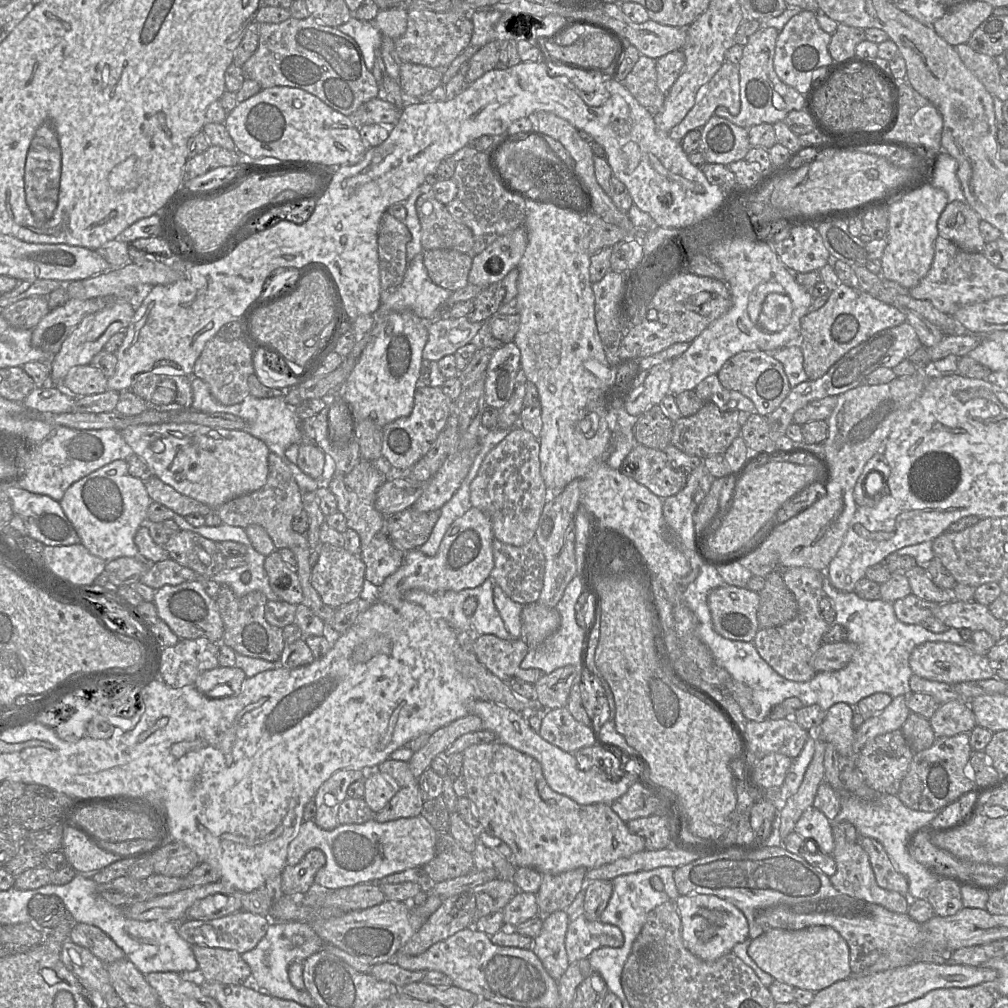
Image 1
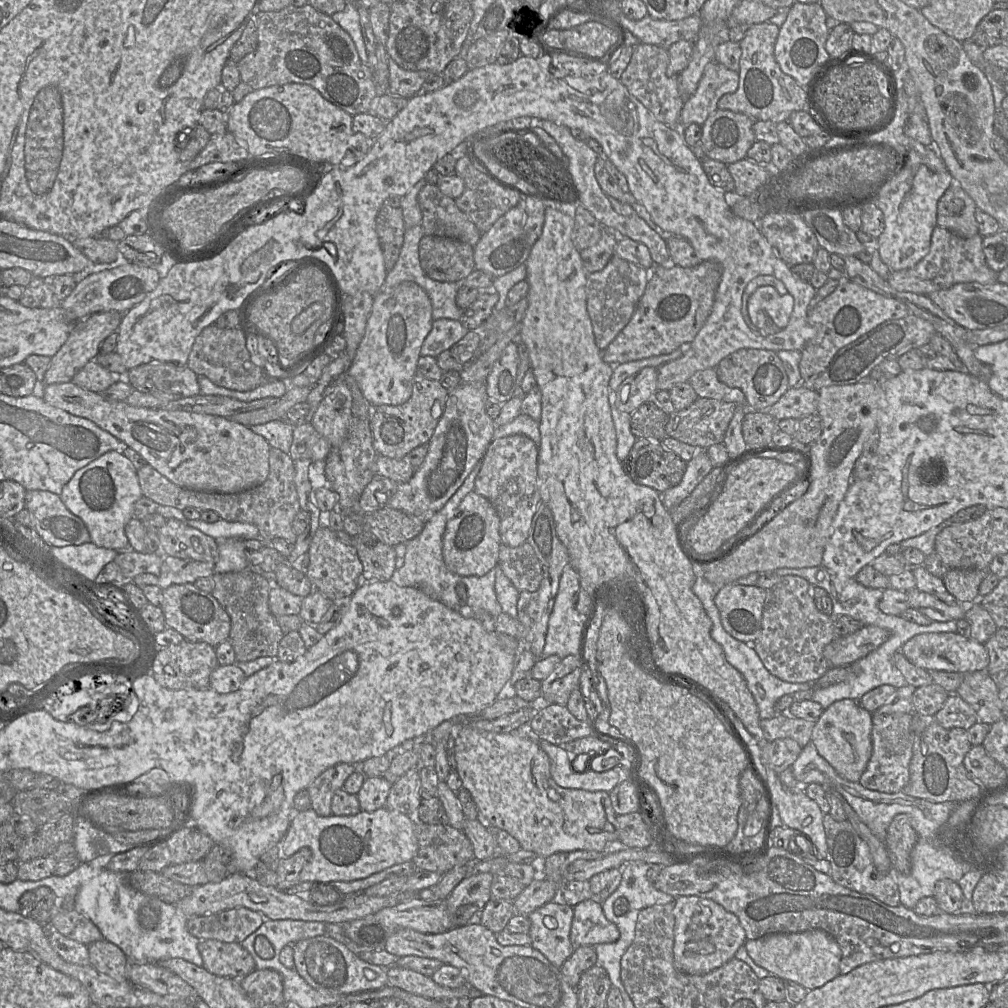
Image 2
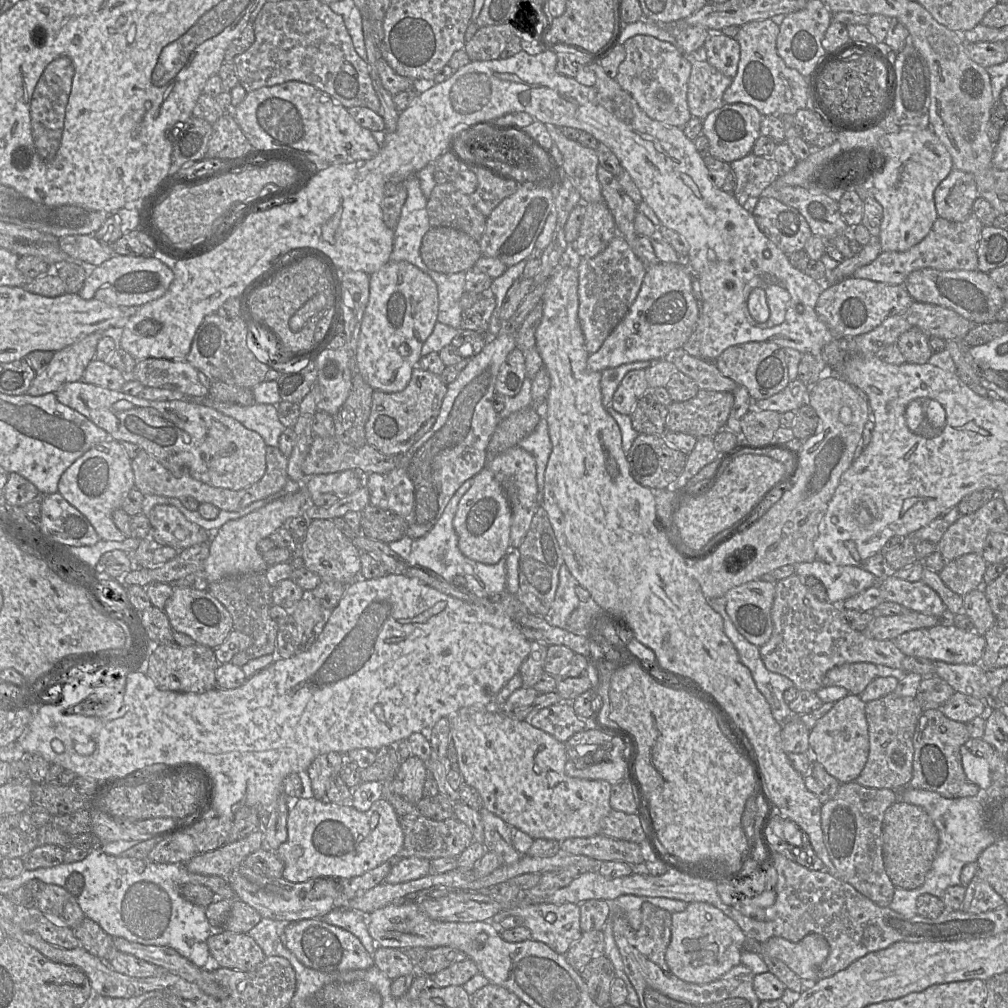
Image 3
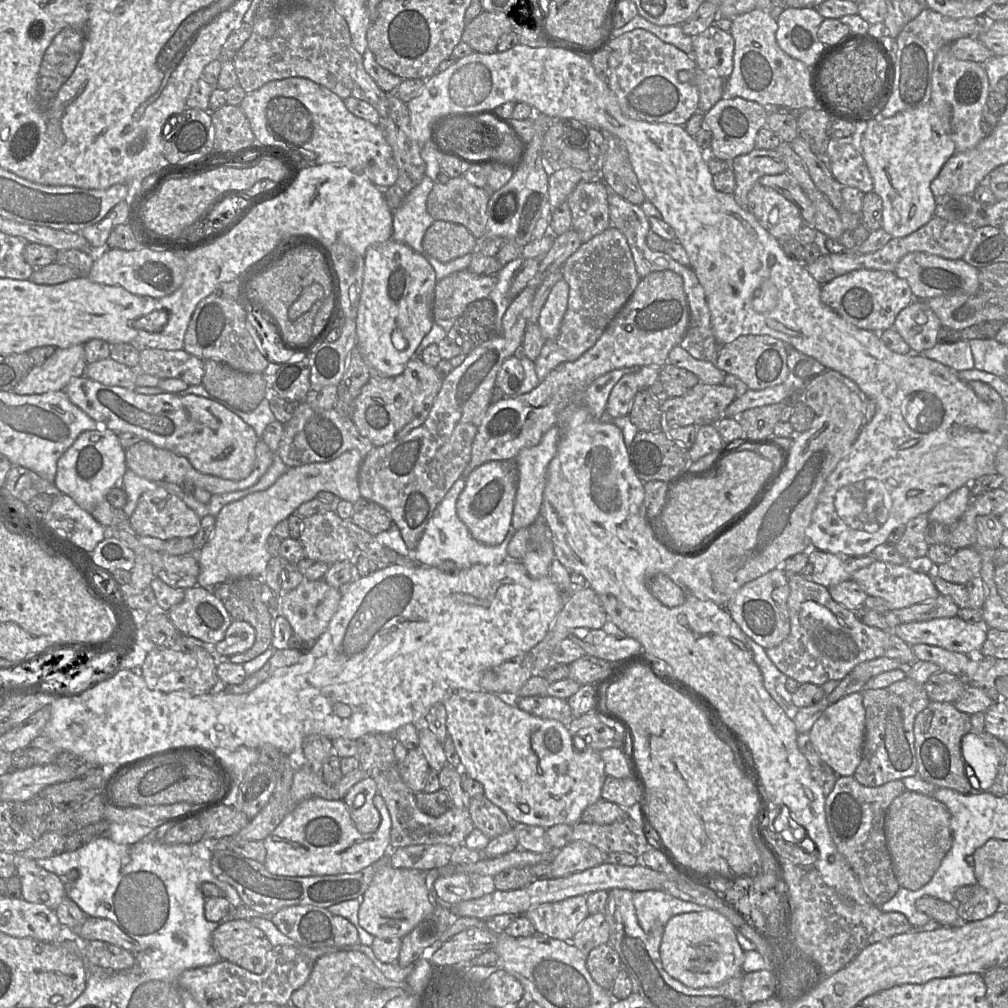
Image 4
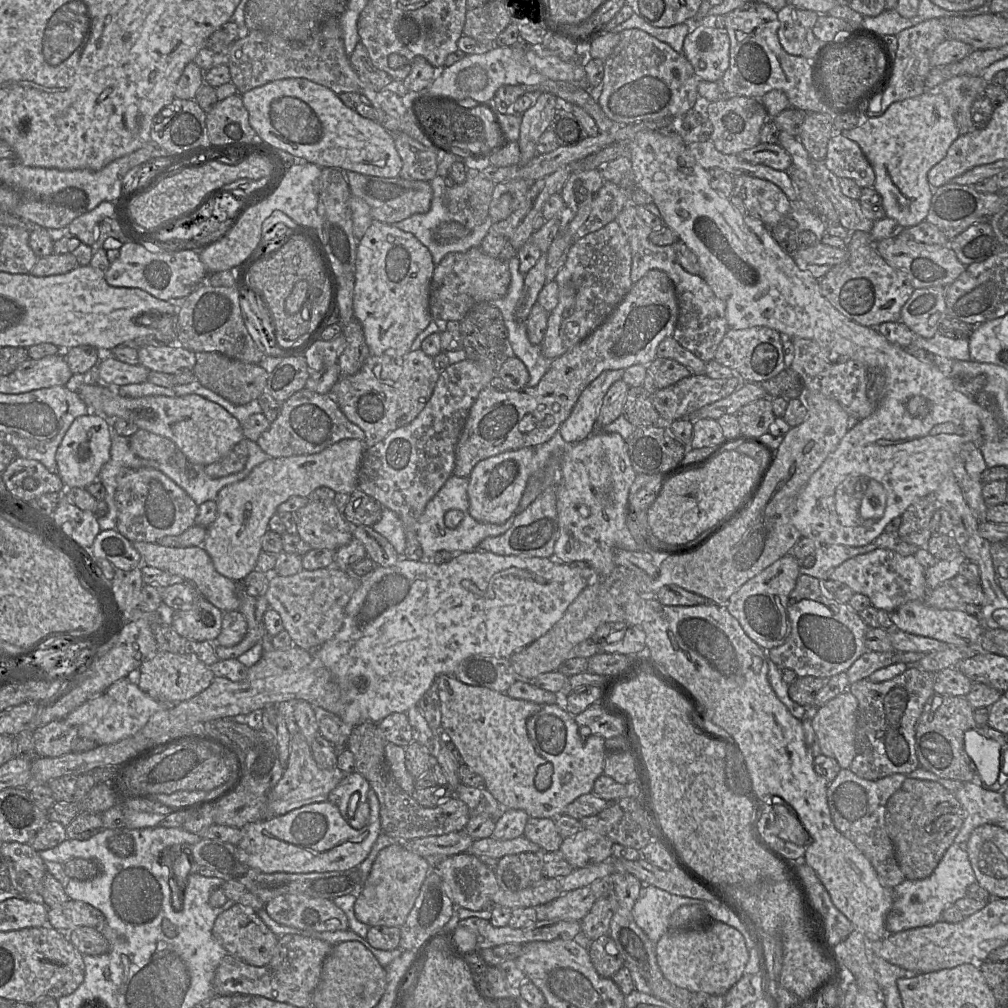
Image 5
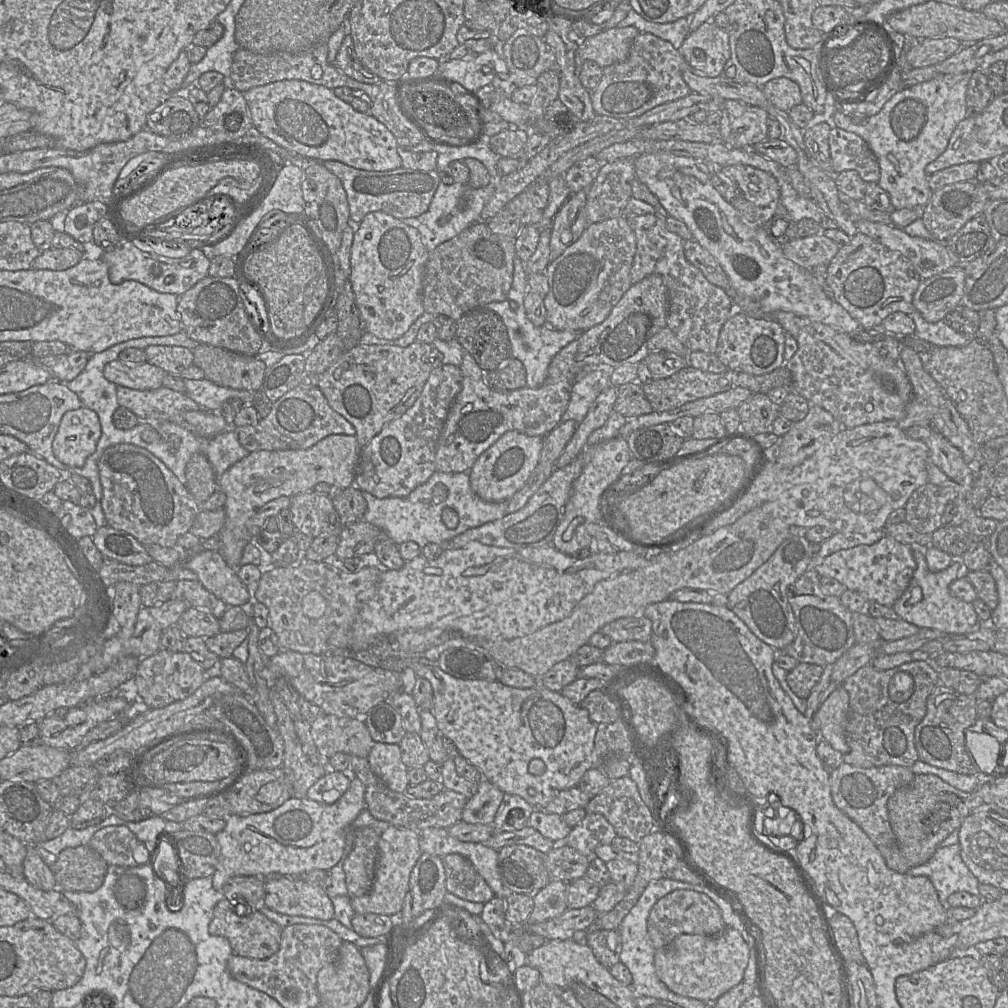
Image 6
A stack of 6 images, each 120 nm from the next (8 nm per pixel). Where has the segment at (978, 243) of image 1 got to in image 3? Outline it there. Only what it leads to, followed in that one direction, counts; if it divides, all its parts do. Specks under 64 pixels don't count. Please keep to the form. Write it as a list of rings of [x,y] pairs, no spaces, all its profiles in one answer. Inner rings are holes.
[[[953,168],[934,191],[938,217],[963,222],[973,213],[973,204],[978,197],[973,174]]]

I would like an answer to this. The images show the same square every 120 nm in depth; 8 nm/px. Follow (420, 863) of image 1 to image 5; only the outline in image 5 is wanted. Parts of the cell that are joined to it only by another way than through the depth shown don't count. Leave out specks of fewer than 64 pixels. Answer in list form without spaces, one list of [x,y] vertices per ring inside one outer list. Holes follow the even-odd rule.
[[[368,792],[370,819],[362,829],[355,829],[330,802],[306,804],[284,815],[251,822],[241,828],[242,839],[236,846],[239,859],[264,873],[309,873],[345,871],[358,867],[369,855],[382,833],[380,803],[375,792]]]

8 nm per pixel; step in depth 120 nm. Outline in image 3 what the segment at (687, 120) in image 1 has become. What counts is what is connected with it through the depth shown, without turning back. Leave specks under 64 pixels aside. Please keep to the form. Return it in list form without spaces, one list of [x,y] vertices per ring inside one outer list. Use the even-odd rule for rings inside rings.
[[[698,54],[688,58],[692,65],[687,87],[688,109],[692,116],[703,121],[724,104],[723,93],[733,78],[719,72]]]

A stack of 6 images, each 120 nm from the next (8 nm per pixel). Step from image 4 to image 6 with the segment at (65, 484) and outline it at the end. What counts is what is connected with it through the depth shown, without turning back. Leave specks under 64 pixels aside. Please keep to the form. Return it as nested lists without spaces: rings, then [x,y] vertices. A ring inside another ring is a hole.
[[[84,406],[67,411],[61,419],[53,440],[53,452],[57,459],[67,466],[83,467],[87,458],[95,452],[100,436],[101,424],[96,412]]]

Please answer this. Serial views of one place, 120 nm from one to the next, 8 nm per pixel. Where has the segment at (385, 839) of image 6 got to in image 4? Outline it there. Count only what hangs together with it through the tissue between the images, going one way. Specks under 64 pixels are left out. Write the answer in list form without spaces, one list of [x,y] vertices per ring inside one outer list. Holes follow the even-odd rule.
[[[383,866],[363,894],[359,907],[359,924],[378,938],[404,937],[429,915],[435,907],[435,897],[427,886],[426,872],[409,868]]]

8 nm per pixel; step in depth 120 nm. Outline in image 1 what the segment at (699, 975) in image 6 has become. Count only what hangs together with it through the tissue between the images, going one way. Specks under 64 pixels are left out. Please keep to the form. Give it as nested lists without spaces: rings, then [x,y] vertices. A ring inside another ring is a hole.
[[[680,895],[676,899],[681,920],[681,937],[684,946],[704,961],[715,961],[732,951],[733,947],[748,939],[748,922],[745,915],[730,902],[713,895]]]

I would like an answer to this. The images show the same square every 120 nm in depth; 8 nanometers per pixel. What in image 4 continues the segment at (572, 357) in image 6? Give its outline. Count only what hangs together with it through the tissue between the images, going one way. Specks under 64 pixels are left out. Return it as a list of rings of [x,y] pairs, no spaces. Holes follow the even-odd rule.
[[[663,270],[663,271],[655,271],[650,274],[648,274],[646,277],[640,280],[638,283],[636,289],[634,290],[633,294],[627,301],[627,303],[623,306],[623,308],[618,312],[618,314],[614,317],[614,319],[610,322],[610,324],[607,326],[603,334],[600,336],[600,338],[597,340],[597,342],[585,353],[583,353],[577,360],[575,361],[569,361],[569,362],[563,362],[559,364],[556,368],[554,368],[547,377],[540,382],[532,391],[520,395],[520,396],[509,396],[505,399],[502,399],[496,403],[491,403],[481,421],[481,424],[478,427],[478,431],[476,433],[476,436],[474,438],[473,444],[472,444],[472,450],[471,450],[471,459],[466,466],[466,468],[463,471],[461,478],[467,478],[470,473],[477,468],[478,466],[489,462],[489,461],[497,461],[497,460],[513,460],[516,455],[519,453],[520,450],[523,448],[529,448],[532,446],[537,445],[543,435],[552,427],[554,427],[557,424],[558,421],[558,415],[571,404],[572,400],[575,400],[578,393],[583,393],[591,384],[593,381],[595,381],[597,378],[603,376],[604,374],[608,373],[609,371],[616,370],[619,368],[627,368],[632,366],[663,366],[667,363],[668,354],[671,351],[671,349],[677,345],[680,344],[682,338],[684,337],[686,330],[688,328],[689,324],[689,306],[687,301],[687,296],[684,292],[683,288],[683,280],[681,276],[676,274],[675,272],[671,270]]]

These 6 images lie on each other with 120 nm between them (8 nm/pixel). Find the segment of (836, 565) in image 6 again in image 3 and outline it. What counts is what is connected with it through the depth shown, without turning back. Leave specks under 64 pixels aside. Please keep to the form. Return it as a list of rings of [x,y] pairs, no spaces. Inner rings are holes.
[[[895,575],[878,581],[883,598],[911,611],[936,617],[946,617],[946,606],[938,593],[922,580],[909,582]]]

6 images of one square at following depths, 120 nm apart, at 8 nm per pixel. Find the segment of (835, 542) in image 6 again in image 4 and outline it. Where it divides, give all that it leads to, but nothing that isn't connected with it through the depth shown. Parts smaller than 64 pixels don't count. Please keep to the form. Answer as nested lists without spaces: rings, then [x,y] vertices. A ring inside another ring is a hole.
[[[815,548],[808,551],[808,561],[814,566],[811,575],[796,574],[807,581],[813,581],[830,588],[843,581],[851,580],[852,574],[874,561],[871,554],[853,557],[845,554],[833,554]]]

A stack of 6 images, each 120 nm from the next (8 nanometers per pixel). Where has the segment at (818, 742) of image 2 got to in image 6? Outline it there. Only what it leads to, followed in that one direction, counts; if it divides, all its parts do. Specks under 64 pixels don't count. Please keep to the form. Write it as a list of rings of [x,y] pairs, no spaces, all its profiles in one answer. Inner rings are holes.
[[[838,686],[818,710],[820,738],[843,755],[849,752],[845,739],[848,709],[848,692],[842,686]]]

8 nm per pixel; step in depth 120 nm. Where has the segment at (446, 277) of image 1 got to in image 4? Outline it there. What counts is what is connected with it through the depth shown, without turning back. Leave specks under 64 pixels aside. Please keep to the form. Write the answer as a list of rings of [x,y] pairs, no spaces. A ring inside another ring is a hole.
[[[438,220],[426,230],[422,246],[430,256],[447,263],[475,252],[479,243],[463,225]]]

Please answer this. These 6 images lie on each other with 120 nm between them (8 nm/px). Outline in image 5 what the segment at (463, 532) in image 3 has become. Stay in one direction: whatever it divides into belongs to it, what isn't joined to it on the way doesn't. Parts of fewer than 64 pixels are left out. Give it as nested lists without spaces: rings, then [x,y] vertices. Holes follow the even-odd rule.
[[[534,448],[505,451],[479,461],[468,478],[470,515],[482,523],[502,524],[515,512],[533,473]]]

